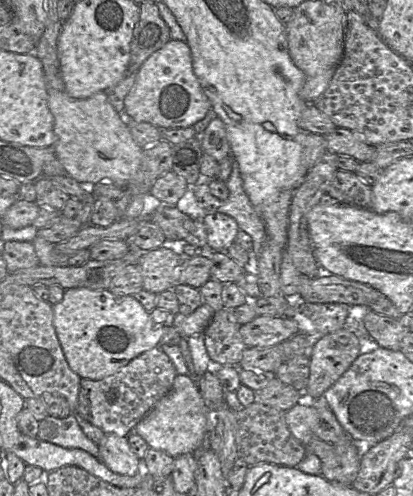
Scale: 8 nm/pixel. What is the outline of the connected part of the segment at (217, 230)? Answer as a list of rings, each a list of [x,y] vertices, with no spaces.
[[[220,212],[209,213],[203,218],[203,223],[210,250],[226,252],[235,242],[239,228],[231,216]]]

